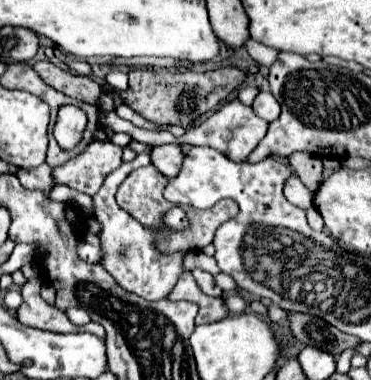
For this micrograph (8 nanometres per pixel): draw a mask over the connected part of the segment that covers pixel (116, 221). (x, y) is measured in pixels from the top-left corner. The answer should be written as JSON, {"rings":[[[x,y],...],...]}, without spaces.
{"rings":[[[153,145],[147,147],[147,151],[137,153],[137,157],[129,163],[123,163],[119,169],[115,169],[113,173],[109,173],[101,185],[101,189],[97,191],[97,195],[93,195],[93,215],[95,219],[103,225],[103,231],[99,233],[101,237],[101,249],[103,249],[103,261],[101,265],[113,275],[113,279],[129,293],[135,293],[147,301],[159,301],[159,299],[167,299],[169,291],[173,289],[173,285],[177,283],[179,275],[185,271],[183,267],[183,257],[185,251],[173,253],[173,255],[161,255],[155,249],[155,233],[151,229],[145,229],[139,221],[135,221],[127,211],[123,211],[117,201],[115,201],[115,191],[117,187],[123,183],[123,179],[139,167],[149,165],[149,155],[151,155]]]}

